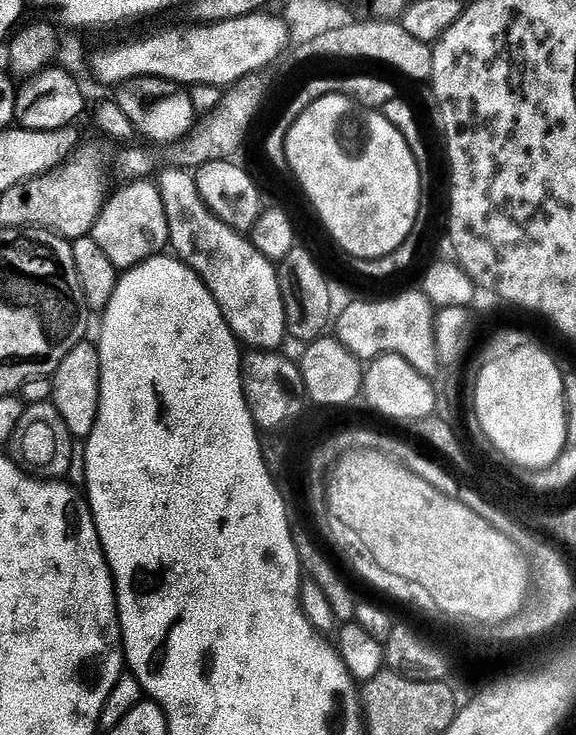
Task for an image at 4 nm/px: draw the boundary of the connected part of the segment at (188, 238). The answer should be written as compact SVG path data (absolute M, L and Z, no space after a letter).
M161 167L159 176L158 187L168 222L168 242L176 259L198 274L241 345L262 352L283 349L284 340L289 339L288 319L277 265L267 260L251 239L235 232L207 208L191 171Z

